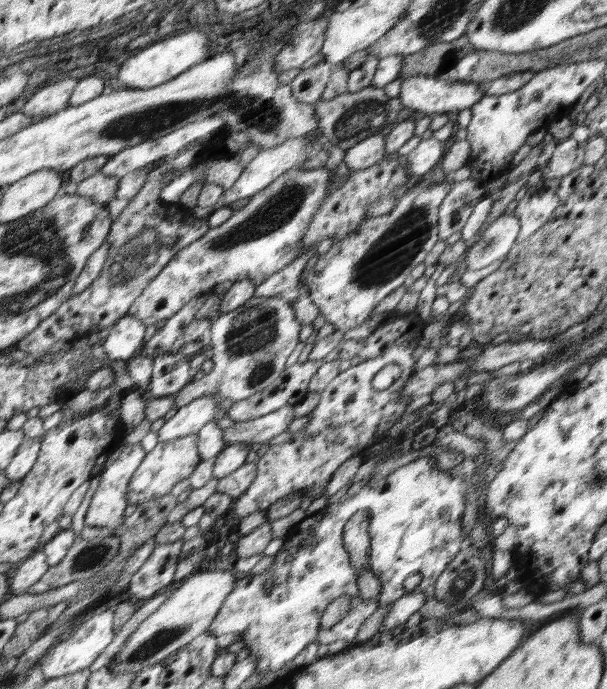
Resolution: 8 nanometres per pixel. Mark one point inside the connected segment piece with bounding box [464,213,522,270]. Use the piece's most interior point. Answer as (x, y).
(494, 242)

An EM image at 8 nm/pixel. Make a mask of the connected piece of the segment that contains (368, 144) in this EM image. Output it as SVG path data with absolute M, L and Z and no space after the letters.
M375 134L351 146L344 158L348 170L364 170L381 162L388 156L384 144L386 136Z

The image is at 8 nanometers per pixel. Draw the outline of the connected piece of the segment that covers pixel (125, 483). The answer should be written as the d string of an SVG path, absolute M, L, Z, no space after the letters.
M141 443L126 445L123 448L121 455L101 475L99 488L93 496L85 525L101 528L102 531L109 530L110 532L124 529L127 524L127 518L130 515L131 500L129 500L129 493L131 492L132 480L147 456L148 452L146 452L146 448Z

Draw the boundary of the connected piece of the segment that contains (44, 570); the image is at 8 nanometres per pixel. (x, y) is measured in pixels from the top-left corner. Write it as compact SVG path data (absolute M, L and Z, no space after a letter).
M41 548L34 552L33 556L19 564L15 573L11 575L14 596L26 594L28 589L40 582L51 569L46 551Z

